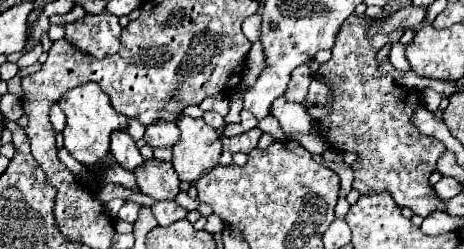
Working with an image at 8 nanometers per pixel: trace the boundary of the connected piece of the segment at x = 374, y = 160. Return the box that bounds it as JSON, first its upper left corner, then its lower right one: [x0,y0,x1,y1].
[318,17,446,217]

